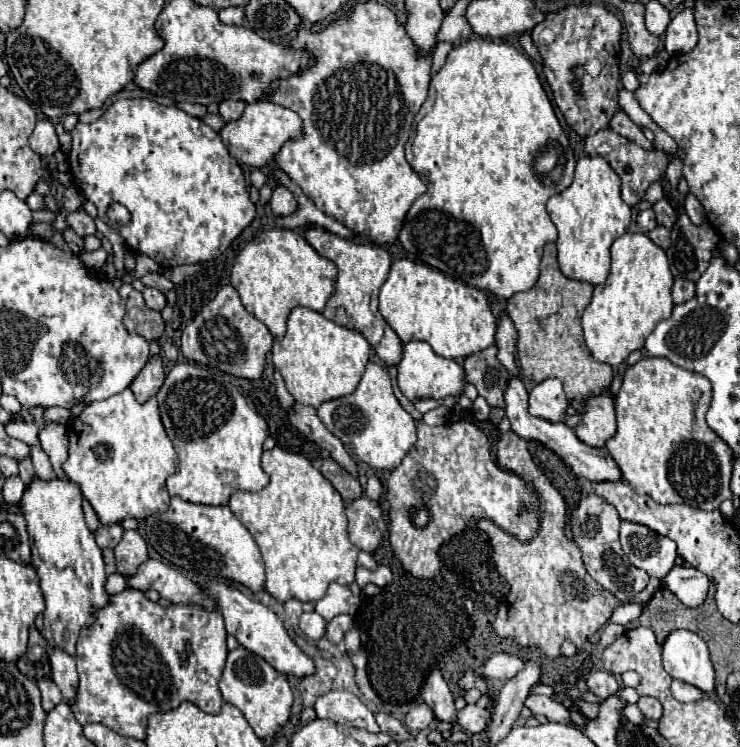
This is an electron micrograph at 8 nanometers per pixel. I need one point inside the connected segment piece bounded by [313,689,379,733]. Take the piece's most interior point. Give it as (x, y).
(343, 707)

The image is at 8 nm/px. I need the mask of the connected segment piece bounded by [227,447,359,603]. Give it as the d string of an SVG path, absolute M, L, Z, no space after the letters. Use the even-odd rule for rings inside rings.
M273 447L265 451L261 457L261 467L269 475L269 485L261 491L235 491L229 499L229 509L235 517L249 529L253 539L257 541L263 561L265 561L265 591L273 595L277 601L319 601L327 585L337 581L339 585L351 585L355 581L355 567L357 567L357 547L347 537L347 517L341 495L333 489L333 485L321 475L313 463L297 453L289 453L281 447Z

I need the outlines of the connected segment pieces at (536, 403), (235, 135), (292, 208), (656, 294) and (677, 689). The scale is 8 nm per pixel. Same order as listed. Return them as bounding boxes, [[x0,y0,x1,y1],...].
[[529,379,567,421],[219,101,301,167],[269,185,299,215],[581,233,673,369],[671,679,703,703]]

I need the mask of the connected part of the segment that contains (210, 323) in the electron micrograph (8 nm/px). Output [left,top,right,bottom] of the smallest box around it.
[181,285,273,379]

